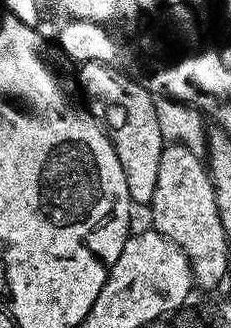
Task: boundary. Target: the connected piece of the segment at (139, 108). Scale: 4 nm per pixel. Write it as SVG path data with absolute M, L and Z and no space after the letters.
M85 62L78 80L82 83L84 103L98 119L107 138L120 158L120 170L124 170L124 182L128 182L128 194L135 205L148 206L156 190L156 178L160 174L160 154L164 141L160 134L160 122L156 119L155 95L133 76L127 76L118 68L104 62Z

